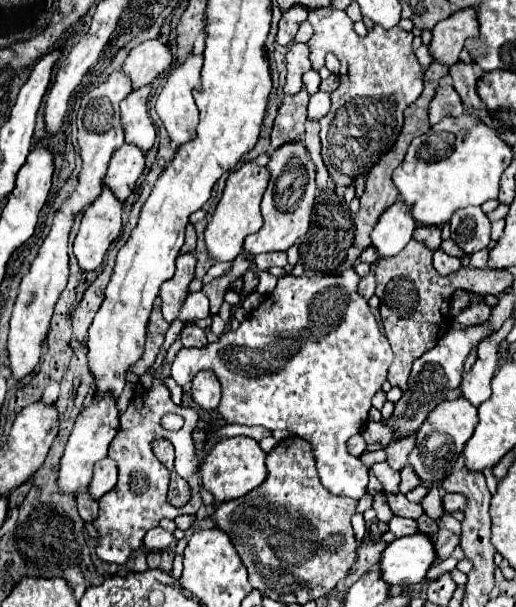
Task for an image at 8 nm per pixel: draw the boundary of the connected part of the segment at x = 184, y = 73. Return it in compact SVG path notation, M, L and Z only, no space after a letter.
M189 54L183 64L179 64L177 68L171 70L171 74L167 76L167 82L161 88L157 102L155 102L157 116L163 120L165 130L169 132L169 138L177 146L181 146L193 138L193 132L195 132L195 126L199 120L199 112L197 112L197 106L193 100L193 90L201 82L201 66L203 66L203 54Z

